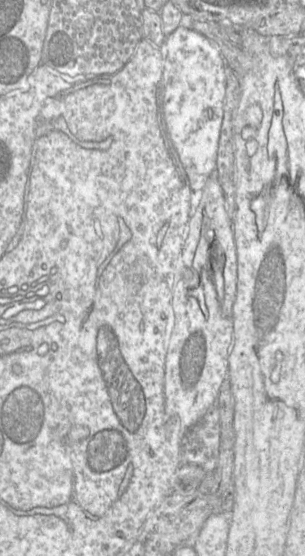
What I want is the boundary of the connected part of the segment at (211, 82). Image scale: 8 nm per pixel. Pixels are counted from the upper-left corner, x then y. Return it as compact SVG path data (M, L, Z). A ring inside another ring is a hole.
M181 25L166 36L160 52L163 60L161 103L165 129L191 191L199 194L216 172L228 67L208 38Z

